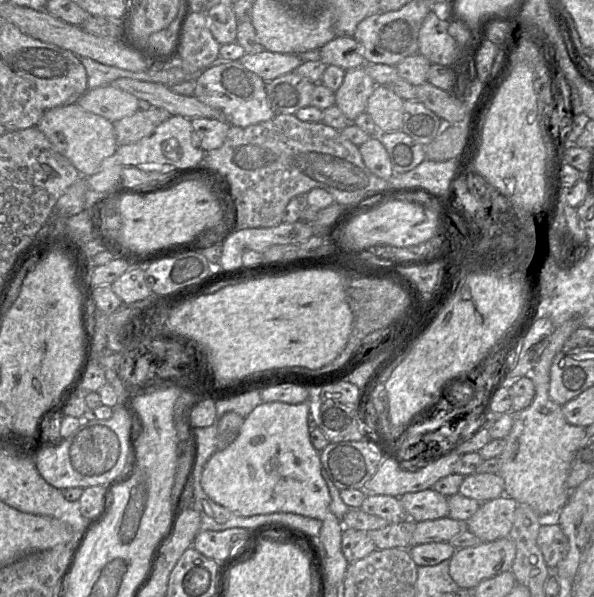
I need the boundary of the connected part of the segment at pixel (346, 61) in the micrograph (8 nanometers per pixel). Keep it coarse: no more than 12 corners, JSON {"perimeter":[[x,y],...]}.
{"perimeter":[[335,37],[320,60],[345,71],[365,65],[354,37]]}

